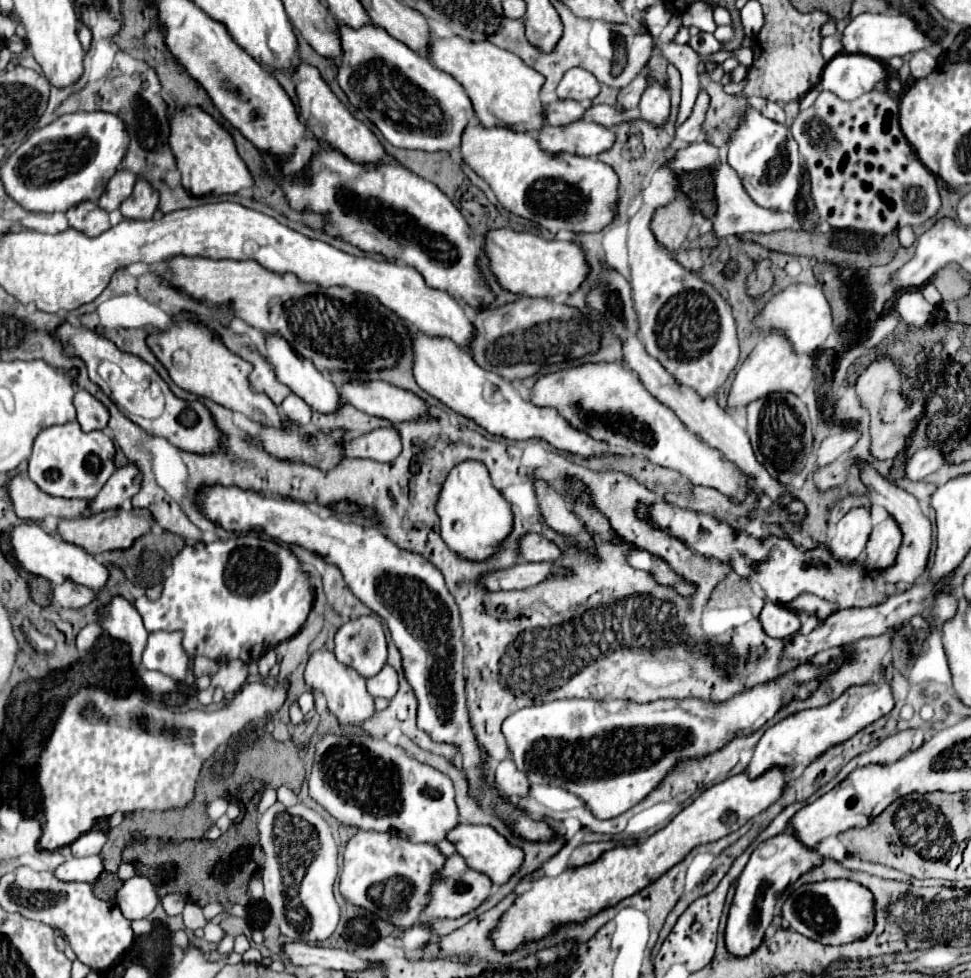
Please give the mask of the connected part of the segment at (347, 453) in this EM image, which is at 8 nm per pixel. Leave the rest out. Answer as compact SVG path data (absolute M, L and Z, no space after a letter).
M393 427L375 429L361 437L351 437L341 443L343 457L359 457L359 459L373 459L379 463L391 463L399 457L401 443L399 433Z

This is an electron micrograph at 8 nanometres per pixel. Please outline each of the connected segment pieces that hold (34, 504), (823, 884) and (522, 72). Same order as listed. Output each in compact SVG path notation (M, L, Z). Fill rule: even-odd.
M15 475L9 481L9 495L15 507L15 513L21 519L45 519L45 517L65 517L75 519L83 517L89 509L87 499L61 499L47 495L31 479Z
M849 879L805 883L795 889L783 903L783 915L791 929L813 939L813 931L823 931L823 945L849 943L851 939L863 939L871 931L873 919L873 895L859 883Z
M451 37L433 39L429 59L435 67L453 75L463 85L483 127L519 125L519 133L537 133L547 125L545 105L539 99L539 91L545 83L545 77L533 67L525 65L523 59L519 59L515 53L509 53L487 41L469 43L461 37Z

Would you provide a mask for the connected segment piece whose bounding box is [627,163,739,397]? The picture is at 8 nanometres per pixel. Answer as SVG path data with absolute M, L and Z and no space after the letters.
M667 163L655 169L651 183L643 191L643 205L631 217L627 231L627 249L631 265L633 307L639 313L639 339L647 353L655 357L681 385L709 397L717 391L739 359L737 329L731 307L705 283L697 273L685 271L669 253L655 241L651 231L653 213L667 205L679 189L679 173Z

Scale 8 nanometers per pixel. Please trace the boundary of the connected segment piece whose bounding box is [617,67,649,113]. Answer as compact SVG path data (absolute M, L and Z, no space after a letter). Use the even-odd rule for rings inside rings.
M645 67L627 87L623 87L619 91L619 97L617 97L619 107L627 107L627 111L631 111L631 113L637 111L639 99L643 95L643 91L647 89L647 77L649 77L649 67Z

